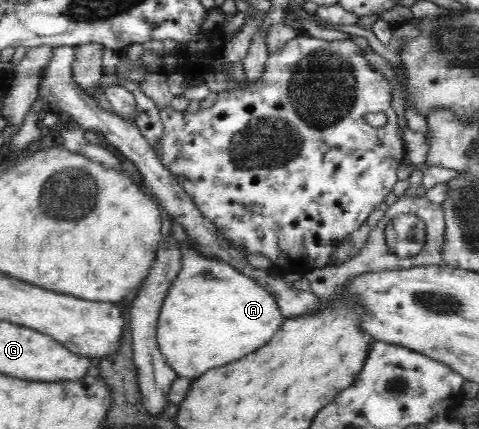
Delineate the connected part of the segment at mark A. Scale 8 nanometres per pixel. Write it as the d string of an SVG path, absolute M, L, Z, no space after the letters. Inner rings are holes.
M175 219L172 221L170 235L179 242L179 250L183 254L181 271L169 285L169 291L163 299L155 332L157 332L157 345L160 352L171 369L181 377L198 378L213 367L221 367L231 361L237 361L247 353L259 349L261 345L269 343L269 339L277 333L277 329L285 319L273 294L257 280L247 277L231 264L205 257L197 250L193 250L189 245L185 228L181 227Z

